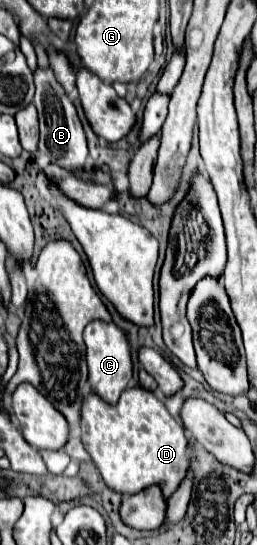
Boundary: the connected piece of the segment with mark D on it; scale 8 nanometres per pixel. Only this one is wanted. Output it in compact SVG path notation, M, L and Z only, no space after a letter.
M143 387L125 389L115 405L89 393L81 407L81 441L105 483L119 493L137 493L147 485L161 483L165 497L169 497L189 465L183 425L167 411L165 403Z

